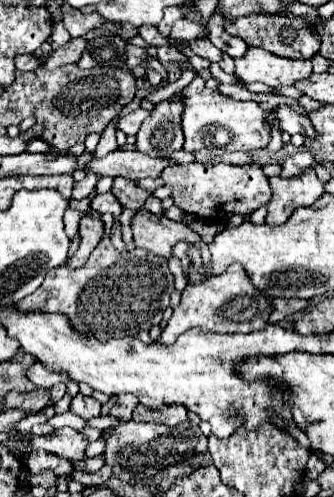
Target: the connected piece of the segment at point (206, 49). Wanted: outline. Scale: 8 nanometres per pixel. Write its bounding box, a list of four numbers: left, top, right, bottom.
[168,38,222,62]

